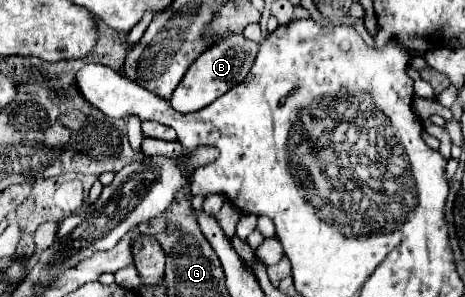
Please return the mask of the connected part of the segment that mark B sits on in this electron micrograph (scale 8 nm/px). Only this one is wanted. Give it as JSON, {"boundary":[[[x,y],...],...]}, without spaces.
{"boundary":[[[232,35],[230,39],[224,39],[216,45],[212,45],[210,49],[206,49],[184,73],[180,85],[174,89],[172,93],[172,107],[180,113],[192,113],[198,111],[206,105],[210,105],[212,101],[216,101],[220,95],[224,95],[226,91],[230,91],[234,85],[242,83],[246,79],[246,75],[250,73],[250,67],[256,59],[258,53],[258,43],[246,39],[244,35]]]}

